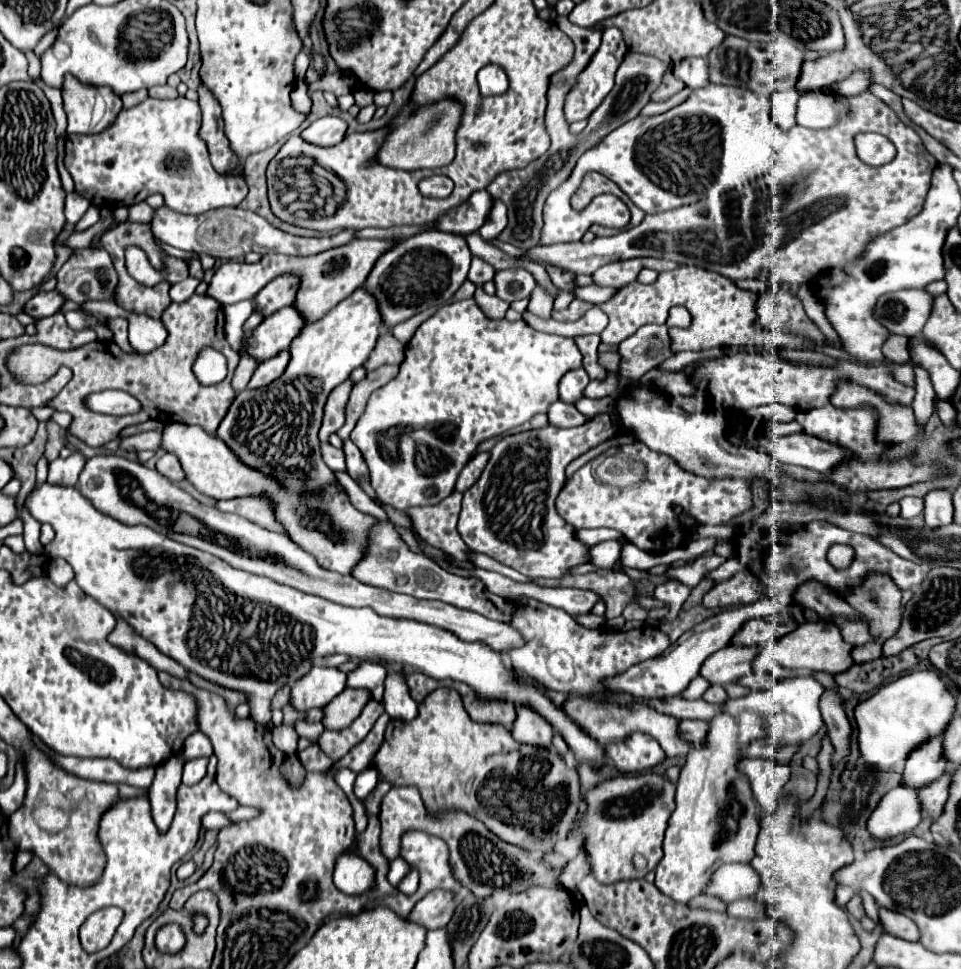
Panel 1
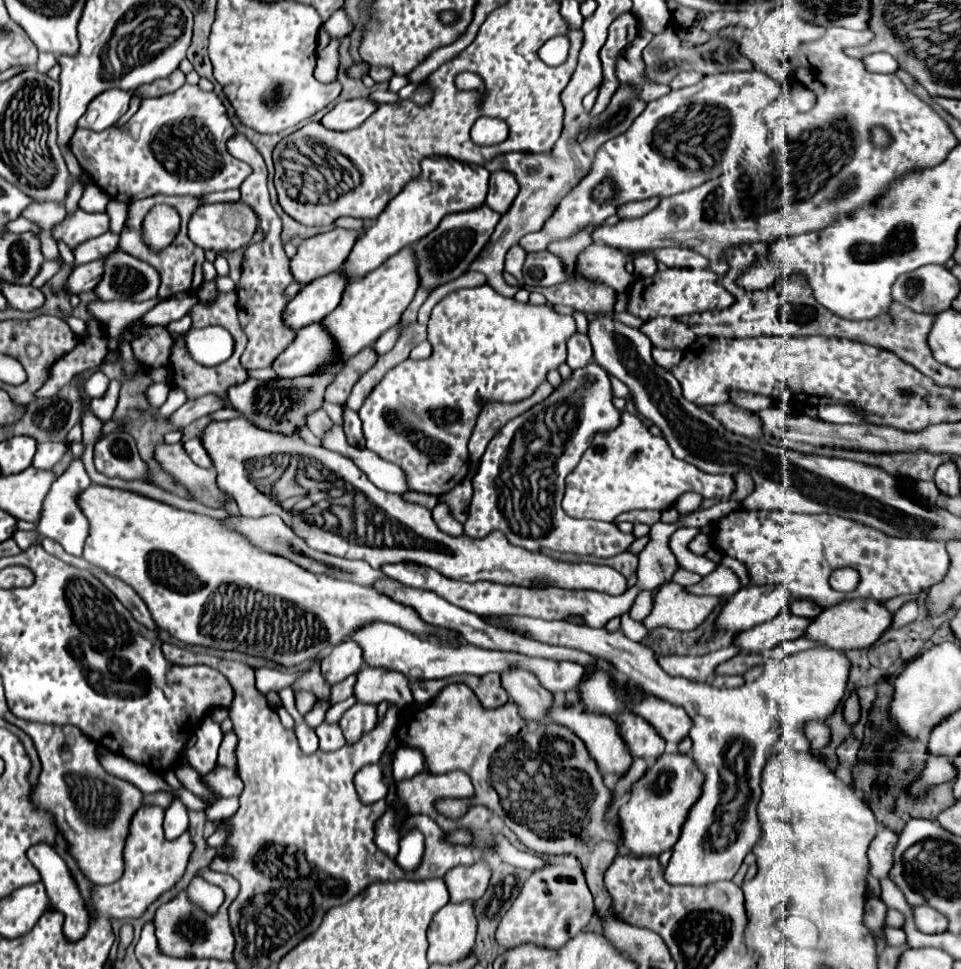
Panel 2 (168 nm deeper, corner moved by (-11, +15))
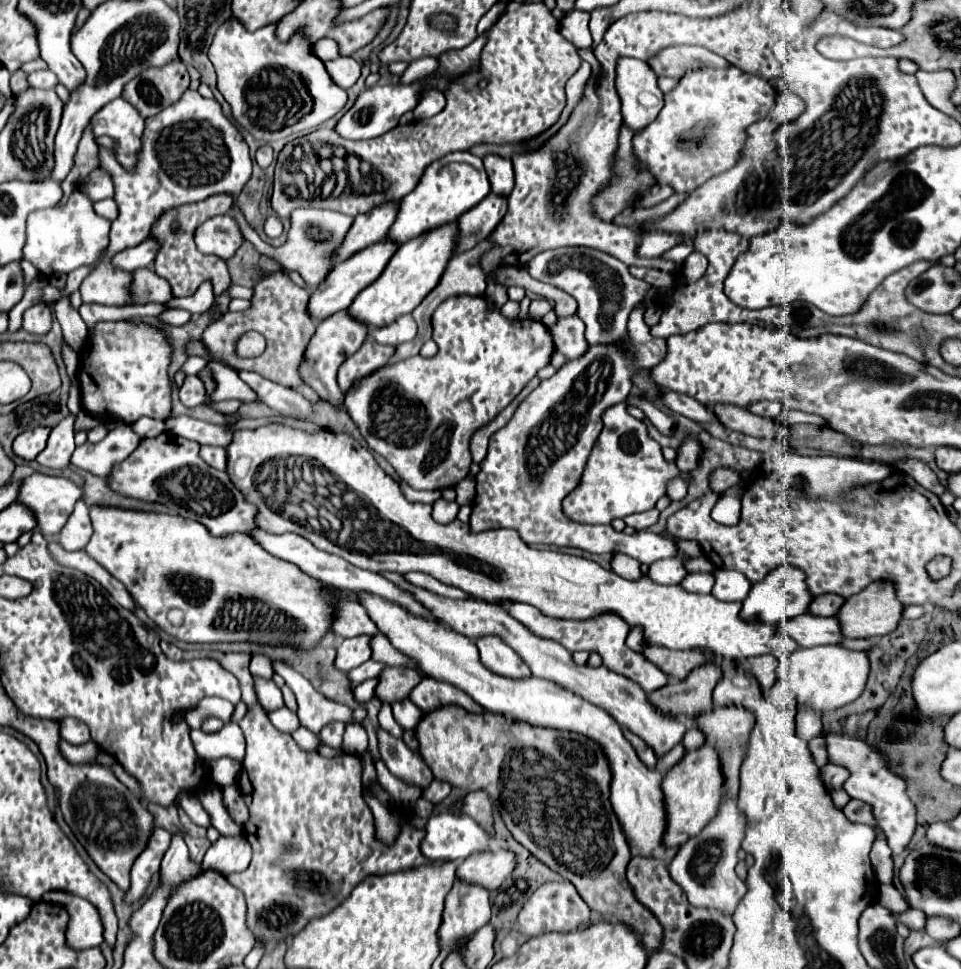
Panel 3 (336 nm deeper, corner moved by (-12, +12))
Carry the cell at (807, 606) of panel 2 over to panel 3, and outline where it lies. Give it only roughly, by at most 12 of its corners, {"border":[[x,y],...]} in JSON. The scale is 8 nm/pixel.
{"border":[[818,595],[810,613],[832,617],[844,605],[840,595]]}

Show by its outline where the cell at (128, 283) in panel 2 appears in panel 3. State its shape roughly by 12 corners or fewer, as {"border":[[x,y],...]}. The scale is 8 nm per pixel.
{"border":[[138,269],[132,281],[136,305],[168,303],[168,281],[152,269]]}

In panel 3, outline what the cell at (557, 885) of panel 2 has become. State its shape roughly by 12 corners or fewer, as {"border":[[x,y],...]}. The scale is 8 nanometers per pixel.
{"border":[[568,881],[538,887],[518,915],[528,937],[574,931],[590,907]]}

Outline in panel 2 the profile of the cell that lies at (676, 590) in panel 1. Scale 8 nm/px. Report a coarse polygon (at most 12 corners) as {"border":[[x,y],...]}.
{"border":[[683,570],[675,572],[673,582],[689,586],[701,580],[699,574]]}

